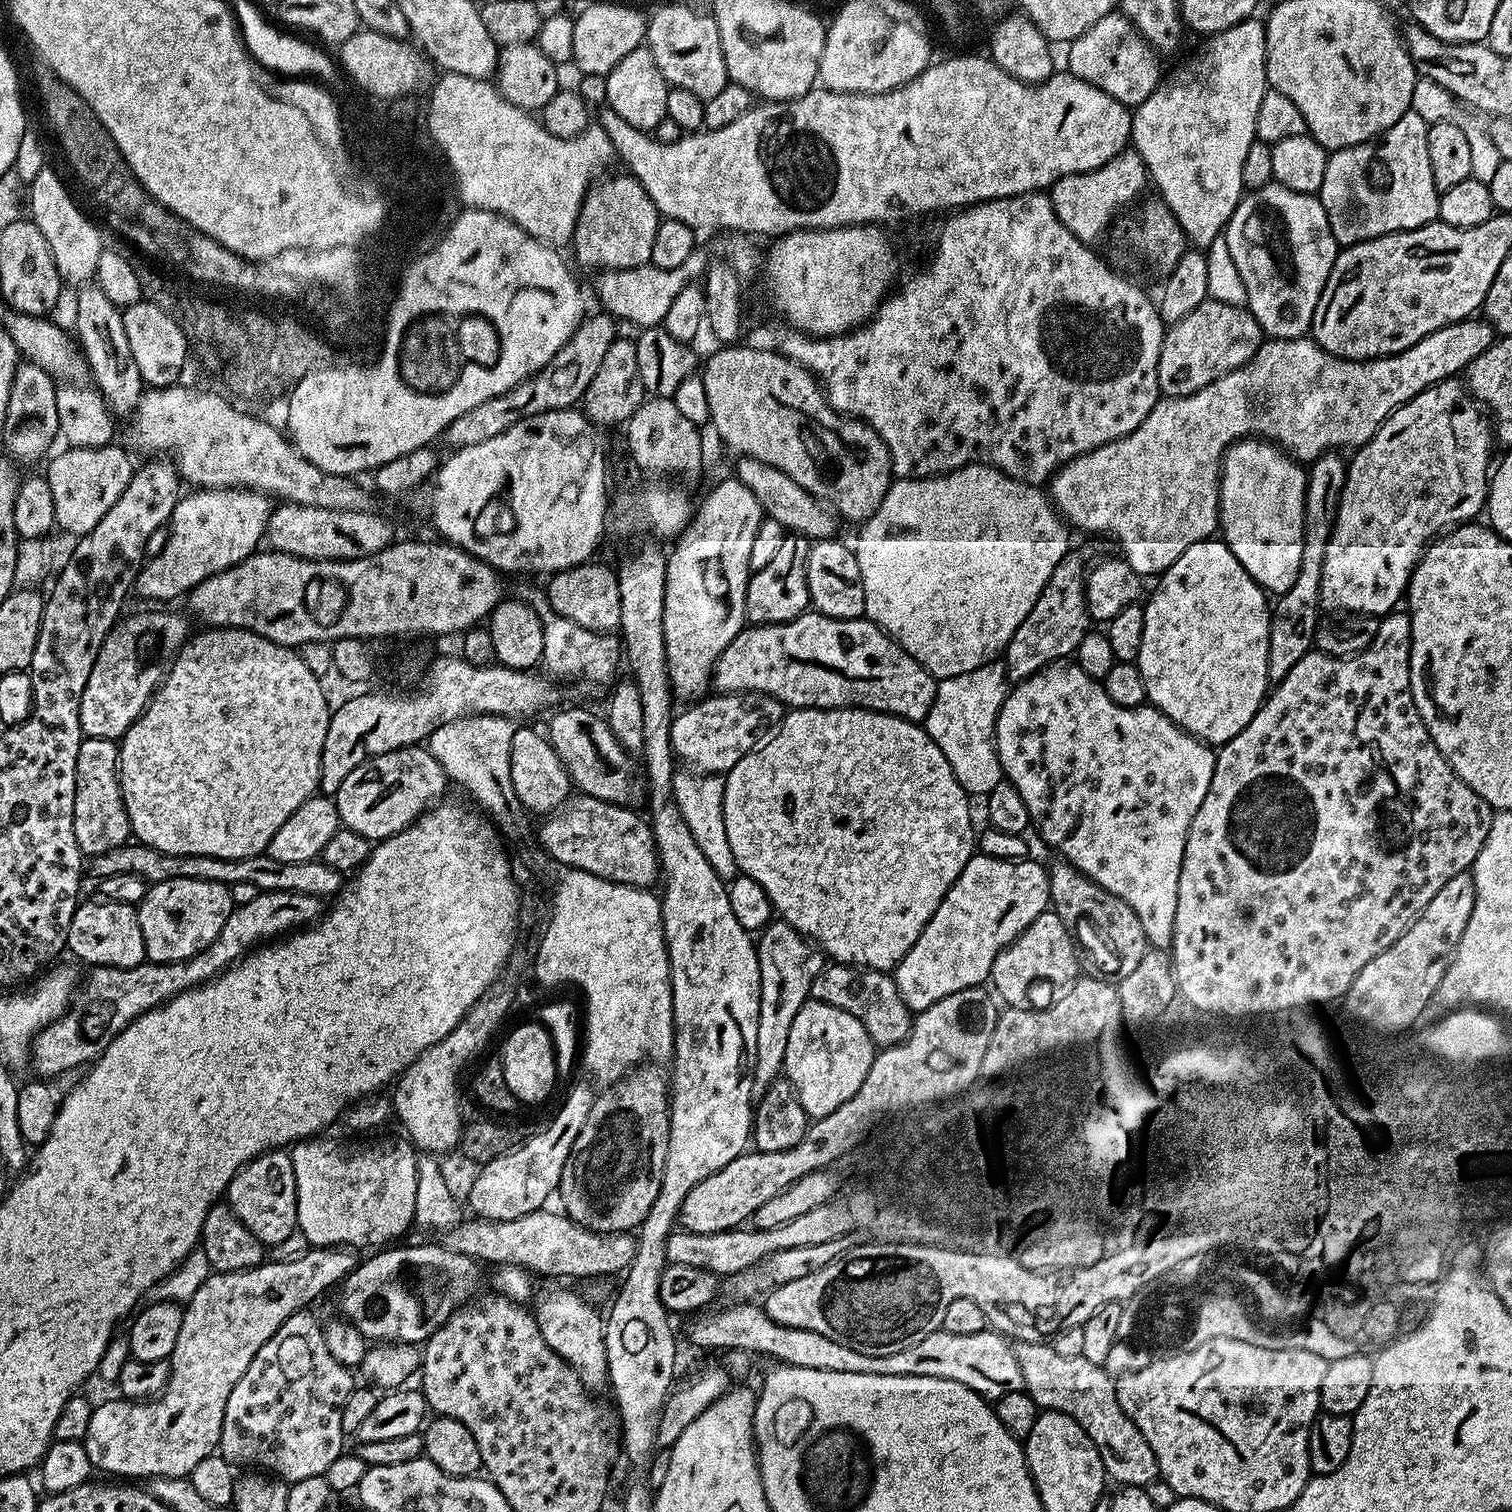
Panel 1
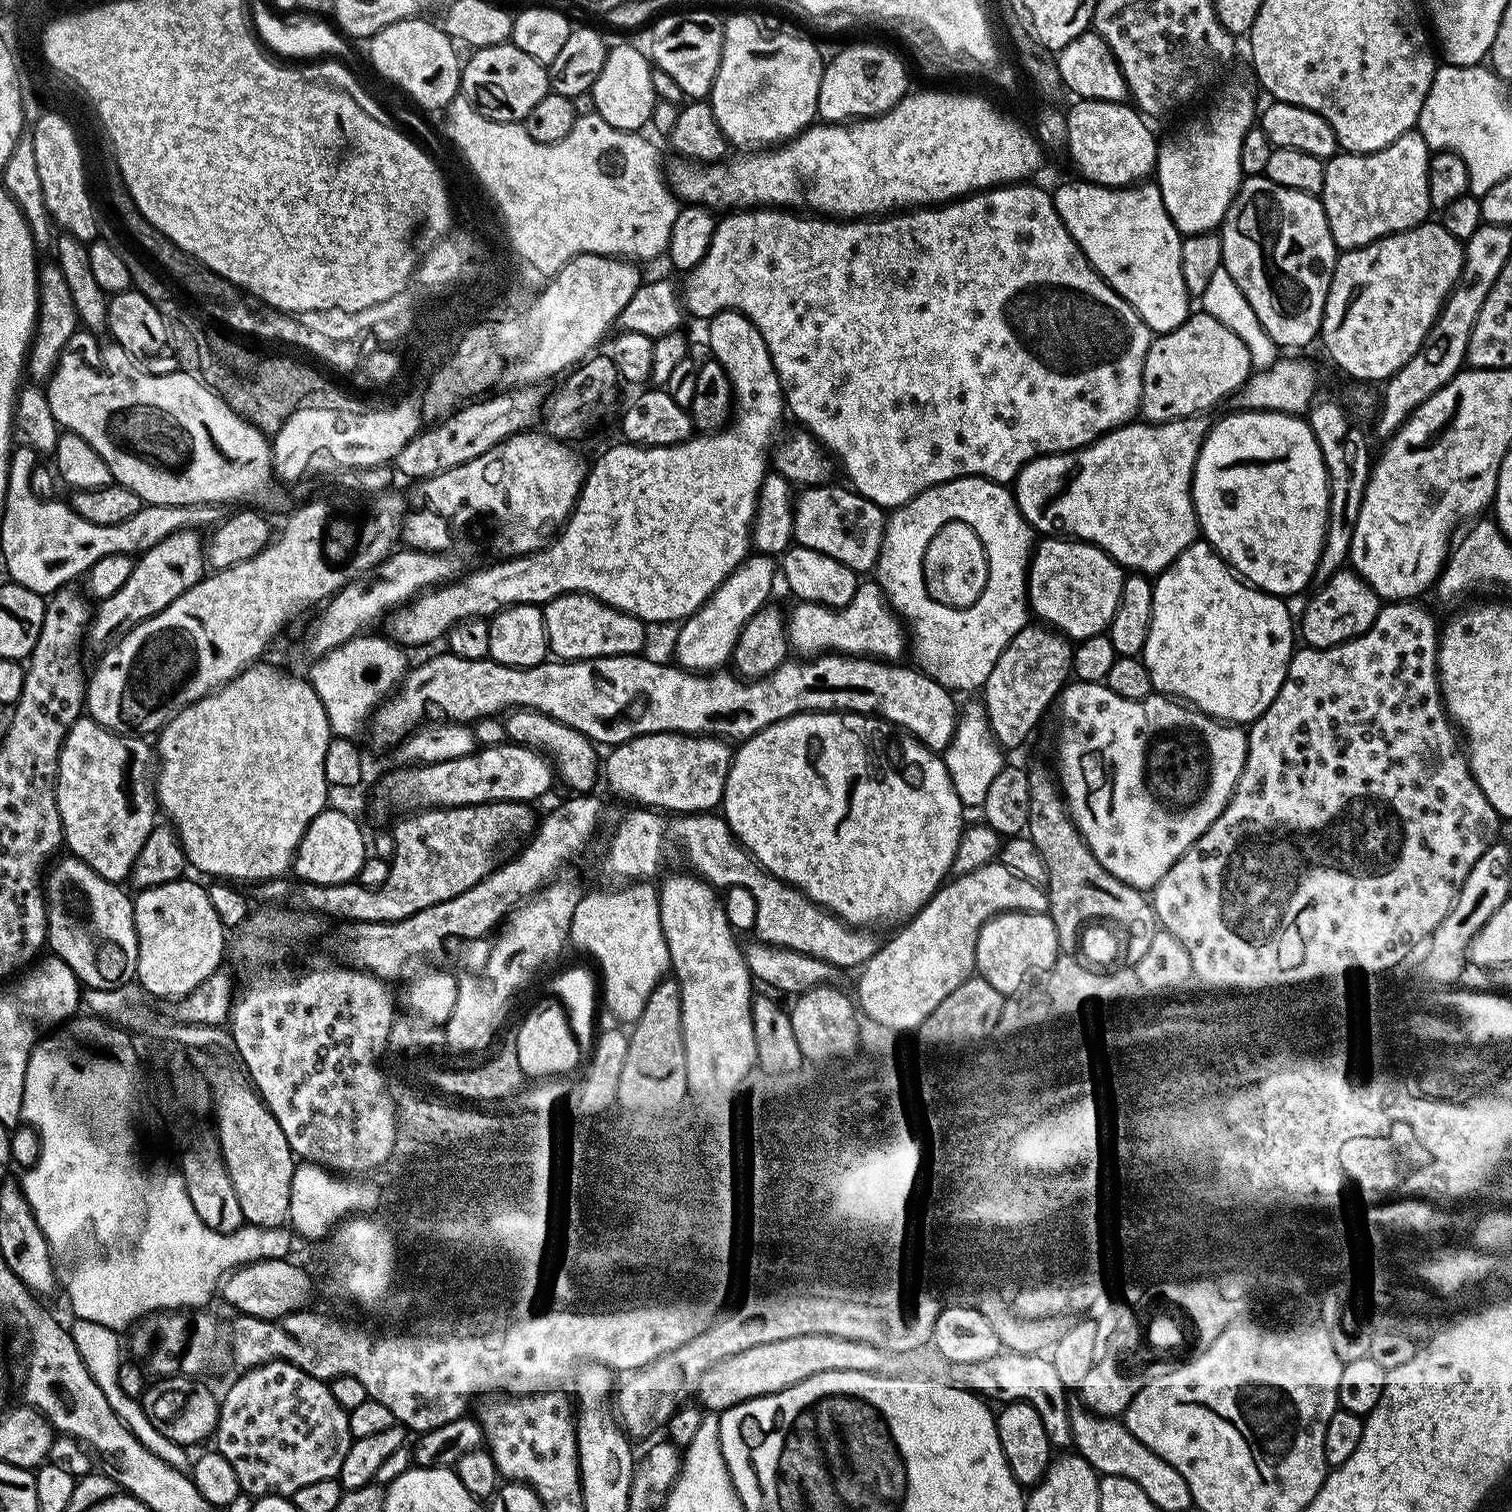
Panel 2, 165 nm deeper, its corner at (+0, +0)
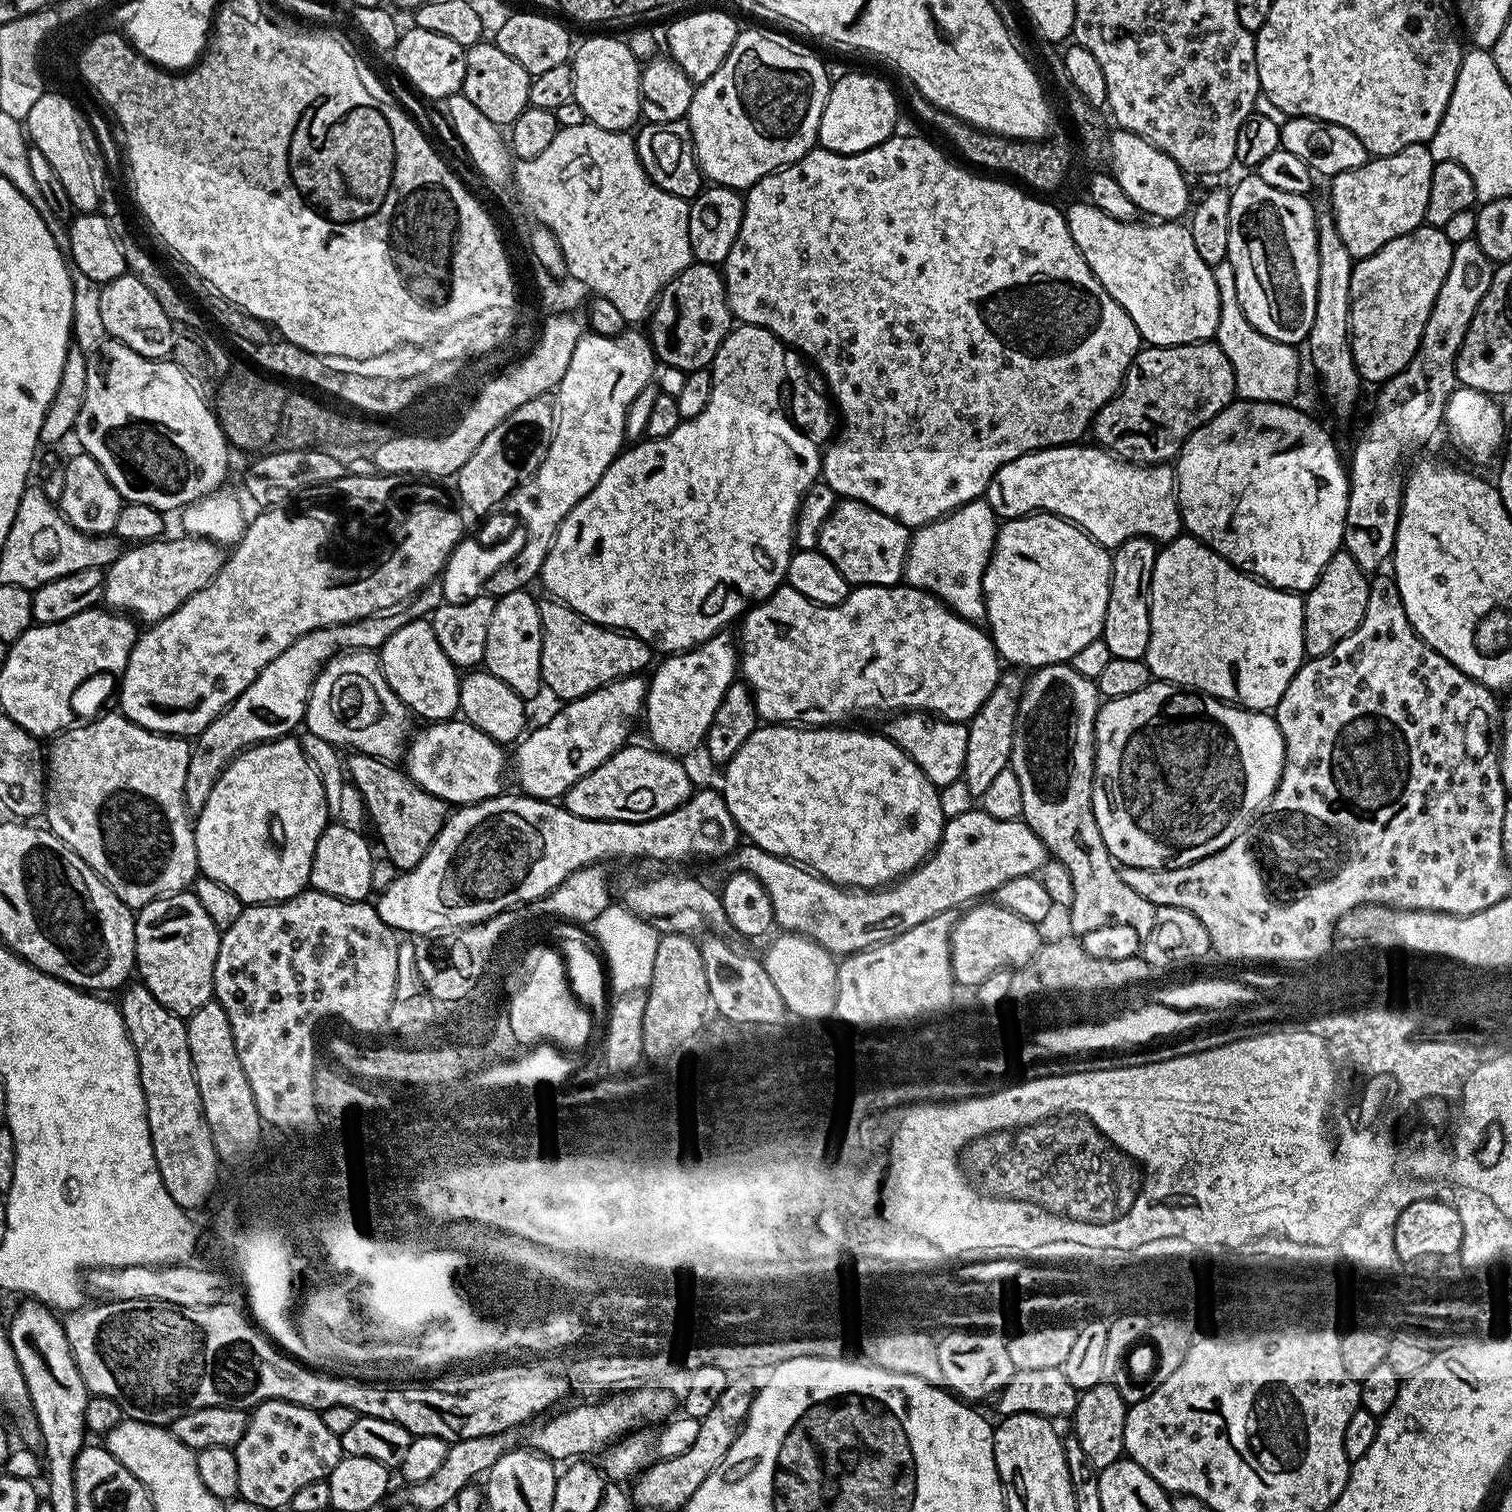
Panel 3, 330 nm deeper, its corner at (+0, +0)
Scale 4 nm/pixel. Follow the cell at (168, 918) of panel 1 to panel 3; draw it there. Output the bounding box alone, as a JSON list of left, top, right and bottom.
[135,890,220,1018]

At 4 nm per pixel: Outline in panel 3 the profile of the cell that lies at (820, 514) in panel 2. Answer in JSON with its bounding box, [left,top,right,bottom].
[818,498,910,588]

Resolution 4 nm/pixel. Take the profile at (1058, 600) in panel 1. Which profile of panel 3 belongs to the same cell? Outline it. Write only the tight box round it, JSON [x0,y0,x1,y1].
[962,670,1024,798]

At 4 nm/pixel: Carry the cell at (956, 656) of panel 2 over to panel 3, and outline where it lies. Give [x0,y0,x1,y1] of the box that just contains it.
[904,498,998,621]

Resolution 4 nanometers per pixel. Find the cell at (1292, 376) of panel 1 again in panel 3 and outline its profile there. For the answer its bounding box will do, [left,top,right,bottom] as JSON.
[986,442,1181,550]

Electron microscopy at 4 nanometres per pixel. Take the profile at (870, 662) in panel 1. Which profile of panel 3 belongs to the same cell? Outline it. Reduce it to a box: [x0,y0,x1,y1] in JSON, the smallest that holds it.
[886,712,967,790]

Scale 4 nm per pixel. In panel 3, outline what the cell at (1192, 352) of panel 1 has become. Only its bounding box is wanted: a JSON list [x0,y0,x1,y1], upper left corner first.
[1090,340,1237,464]

